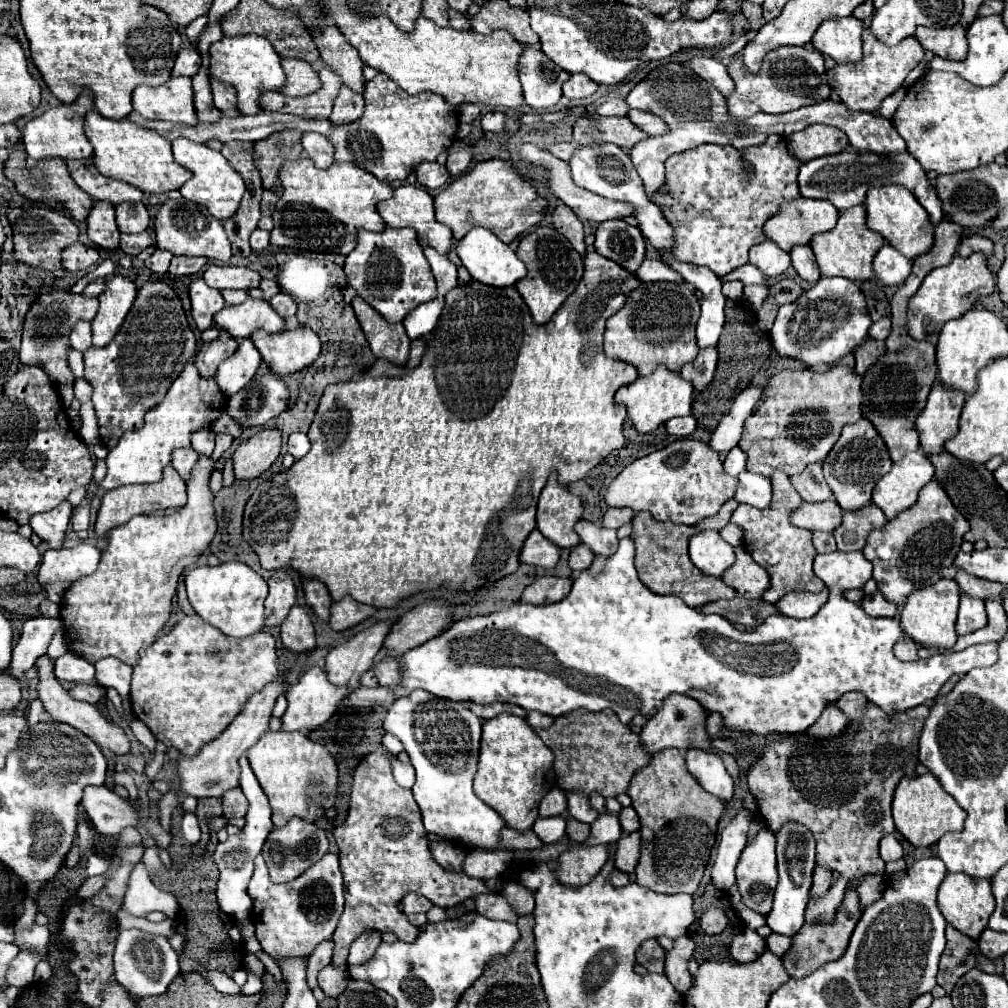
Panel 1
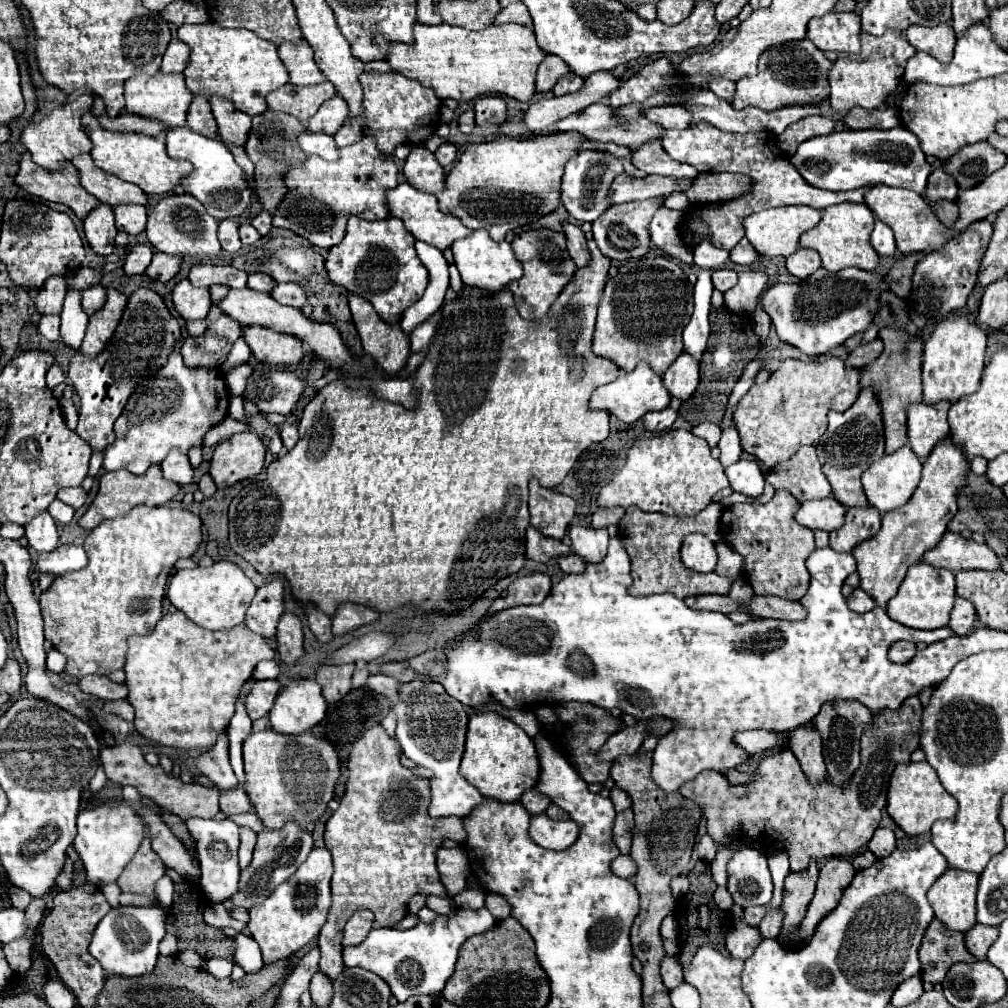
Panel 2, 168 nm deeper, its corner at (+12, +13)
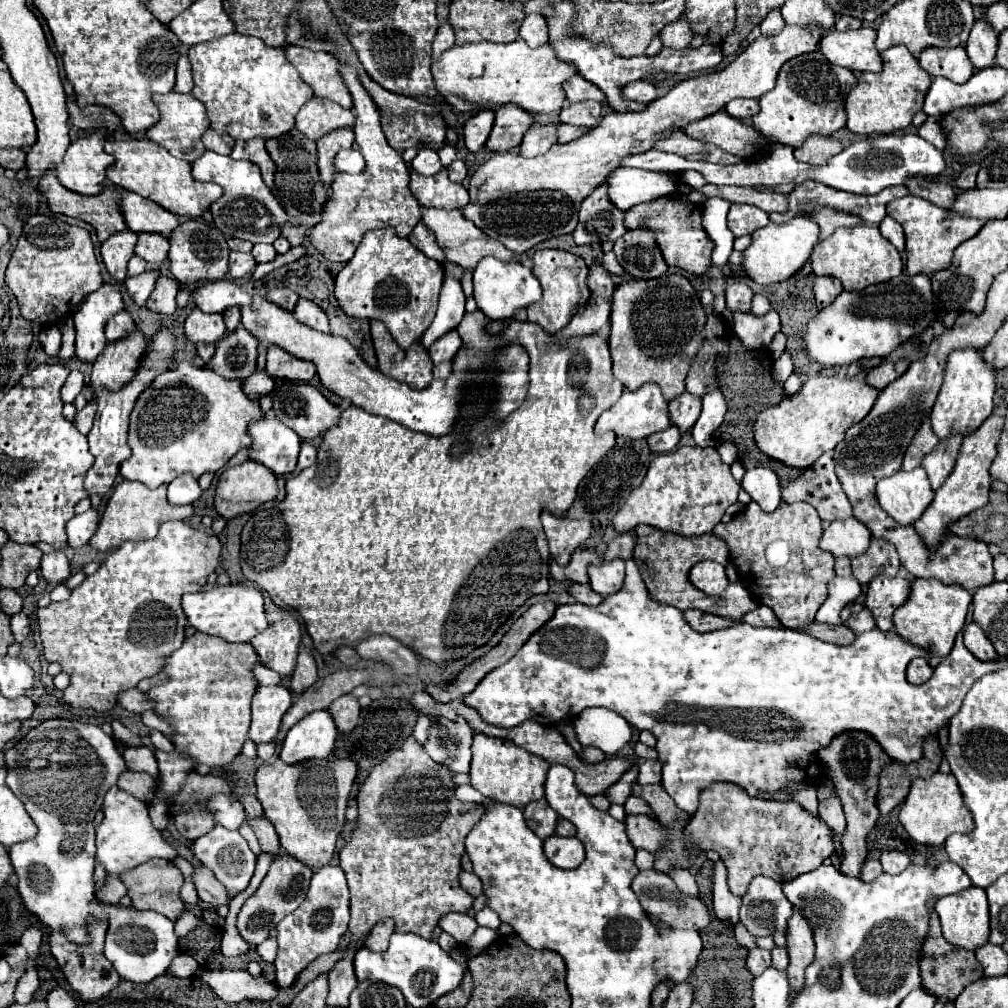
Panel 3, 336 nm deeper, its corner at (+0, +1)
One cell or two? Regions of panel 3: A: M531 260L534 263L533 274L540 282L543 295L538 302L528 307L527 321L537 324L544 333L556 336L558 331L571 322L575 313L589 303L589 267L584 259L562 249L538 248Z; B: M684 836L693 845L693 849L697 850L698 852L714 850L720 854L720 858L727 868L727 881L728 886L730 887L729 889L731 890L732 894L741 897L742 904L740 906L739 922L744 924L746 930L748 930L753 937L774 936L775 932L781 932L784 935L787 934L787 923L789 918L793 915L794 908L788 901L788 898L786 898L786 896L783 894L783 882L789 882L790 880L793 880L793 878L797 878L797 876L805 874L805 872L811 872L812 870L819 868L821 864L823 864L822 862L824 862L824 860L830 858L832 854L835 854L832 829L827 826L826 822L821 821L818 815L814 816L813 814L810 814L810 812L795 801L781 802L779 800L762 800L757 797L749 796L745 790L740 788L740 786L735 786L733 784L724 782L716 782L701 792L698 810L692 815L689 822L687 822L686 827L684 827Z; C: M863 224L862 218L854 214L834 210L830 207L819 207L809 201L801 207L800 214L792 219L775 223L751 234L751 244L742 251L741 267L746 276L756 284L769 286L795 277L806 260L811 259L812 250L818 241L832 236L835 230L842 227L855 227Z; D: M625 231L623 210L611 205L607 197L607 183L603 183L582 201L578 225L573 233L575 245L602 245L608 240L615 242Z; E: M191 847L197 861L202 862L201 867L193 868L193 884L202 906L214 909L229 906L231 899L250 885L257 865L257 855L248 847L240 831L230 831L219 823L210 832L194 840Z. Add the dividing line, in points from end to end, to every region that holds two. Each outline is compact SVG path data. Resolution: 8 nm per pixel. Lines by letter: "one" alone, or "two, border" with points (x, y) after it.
A: one
B: two, border (781, 885), (771, 877), (761, 874), (756, 875), (745, 892), (740, 896)
C: two, border (800, 214), (802, 213), (809, 217), (817, 225), (819, 228), (819, 240)
D: one
E: two, border (202, 865), (225, 887), (231, 898)

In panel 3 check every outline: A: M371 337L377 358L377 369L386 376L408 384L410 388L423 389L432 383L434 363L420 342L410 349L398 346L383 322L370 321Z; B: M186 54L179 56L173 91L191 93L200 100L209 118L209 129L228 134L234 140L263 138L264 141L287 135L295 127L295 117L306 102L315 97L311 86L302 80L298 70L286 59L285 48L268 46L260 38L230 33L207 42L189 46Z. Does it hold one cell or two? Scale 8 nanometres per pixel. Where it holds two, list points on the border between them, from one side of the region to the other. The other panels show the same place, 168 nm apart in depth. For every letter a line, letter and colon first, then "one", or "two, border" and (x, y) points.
A: one
B: two, border (186, 54), (193, 82), (191, 93)

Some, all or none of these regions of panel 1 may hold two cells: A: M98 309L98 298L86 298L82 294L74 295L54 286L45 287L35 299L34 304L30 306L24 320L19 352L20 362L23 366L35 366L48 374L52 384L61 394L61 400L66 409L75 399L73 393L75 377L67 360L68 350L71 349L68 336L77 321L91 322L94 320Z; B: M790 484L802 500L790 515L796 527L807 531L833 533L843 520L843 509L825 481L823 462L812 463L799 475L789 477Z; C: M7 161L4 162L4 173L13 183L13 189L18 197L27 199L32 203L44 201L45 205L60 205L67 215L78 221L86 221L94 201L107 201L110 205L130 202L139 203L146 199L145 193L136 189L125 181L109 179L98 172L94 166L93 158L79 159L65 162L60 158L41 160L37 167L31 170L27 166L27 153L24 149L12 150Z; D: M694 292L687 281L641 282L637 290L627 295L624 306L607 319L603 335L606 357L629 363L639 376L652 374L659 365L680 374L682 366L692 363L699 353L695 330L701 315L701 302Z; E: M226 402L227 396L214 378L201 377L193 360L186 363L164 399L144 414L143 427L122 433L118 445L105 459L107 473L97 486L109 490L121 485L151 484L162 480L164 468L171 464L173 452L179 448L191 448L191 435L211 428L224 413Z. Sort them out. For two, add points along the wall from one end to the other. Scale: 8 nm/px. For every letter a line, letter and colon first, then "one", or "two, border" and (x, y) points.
A: one
B: two, border (834, 500), (822, 502), (802, 501)
C: two, border (66, 162), (65, 164), (71, 178), (93, 201)
D: one
E: one

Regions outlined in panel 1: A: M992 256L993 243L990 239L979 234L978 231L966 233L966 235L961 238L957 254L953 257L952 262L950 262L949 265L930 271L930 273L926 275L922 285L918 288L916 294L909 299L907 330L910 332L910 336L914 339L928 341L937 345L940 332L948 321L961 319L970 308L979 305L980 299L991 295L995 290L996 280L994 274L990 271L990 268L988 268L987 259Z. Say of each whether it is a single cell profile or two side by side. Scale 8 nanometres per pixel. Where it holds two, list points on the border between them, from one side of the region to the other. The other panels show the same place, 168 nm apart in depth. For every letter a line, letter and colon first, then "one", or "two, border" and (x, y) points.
A: two, border (957, 254), (967, 256), (972, 252), (978, 251), (987, 258)

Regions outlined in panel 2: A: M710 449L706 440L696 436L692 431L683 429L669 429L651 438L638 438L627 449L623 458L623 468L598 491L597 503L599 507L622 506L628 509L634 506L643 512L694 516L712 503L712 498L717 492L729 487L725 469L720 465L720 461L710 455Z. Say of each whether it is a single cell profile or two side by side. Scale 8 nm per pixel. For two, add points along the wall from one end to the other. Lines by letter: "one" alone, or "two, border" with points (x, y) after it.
A: one

